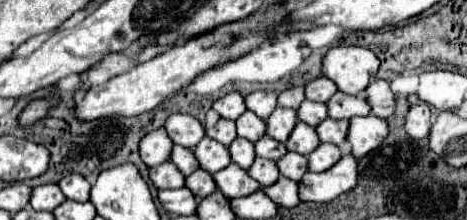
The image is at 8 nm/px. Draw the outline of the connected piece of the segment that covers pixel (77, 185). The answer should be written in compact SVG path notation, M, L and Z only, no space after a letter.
M68 174L58 182L60 190L64 192L64 196L68 200L74 202L88 202L90 196L90 184L86 178L82 178L82 174Z

